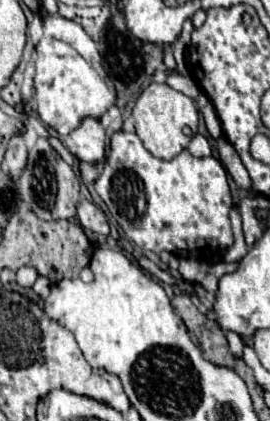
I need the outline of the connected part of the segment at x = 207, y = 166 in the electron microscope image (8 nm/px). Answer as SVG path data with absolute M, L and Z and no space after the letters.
M119 131L111 137L109 157L105 161L105 169L101 177L95 181L95 191L105 201L109 213L117 219L127 239L131 239L135 245L147 251L153 253L169 251L181 257L205 259L211 253L221 253L229 249L233 243L233 233L229 223L229 211L231 211L229 181L227 181L227 173L223 171L223 165L213 157L197 159L187 149L183 149L175 159L163 161L153 157L143 147L137 133Z

